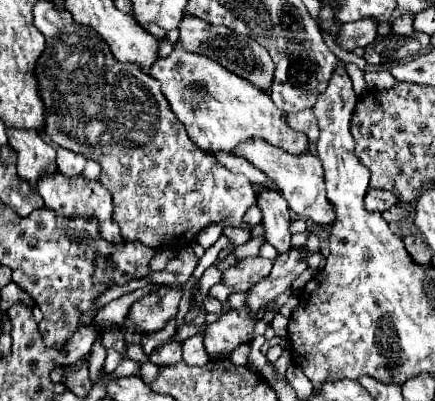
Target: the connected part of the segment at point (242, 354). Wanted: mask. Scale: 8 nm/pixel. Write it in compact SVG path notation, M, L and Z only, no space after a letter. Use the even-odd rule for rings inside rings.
M249 343L239 345L239 349L235 349L235 353L231 355L231 361L235 361L235 365L247 365L249 351L251 351L251 345Z

